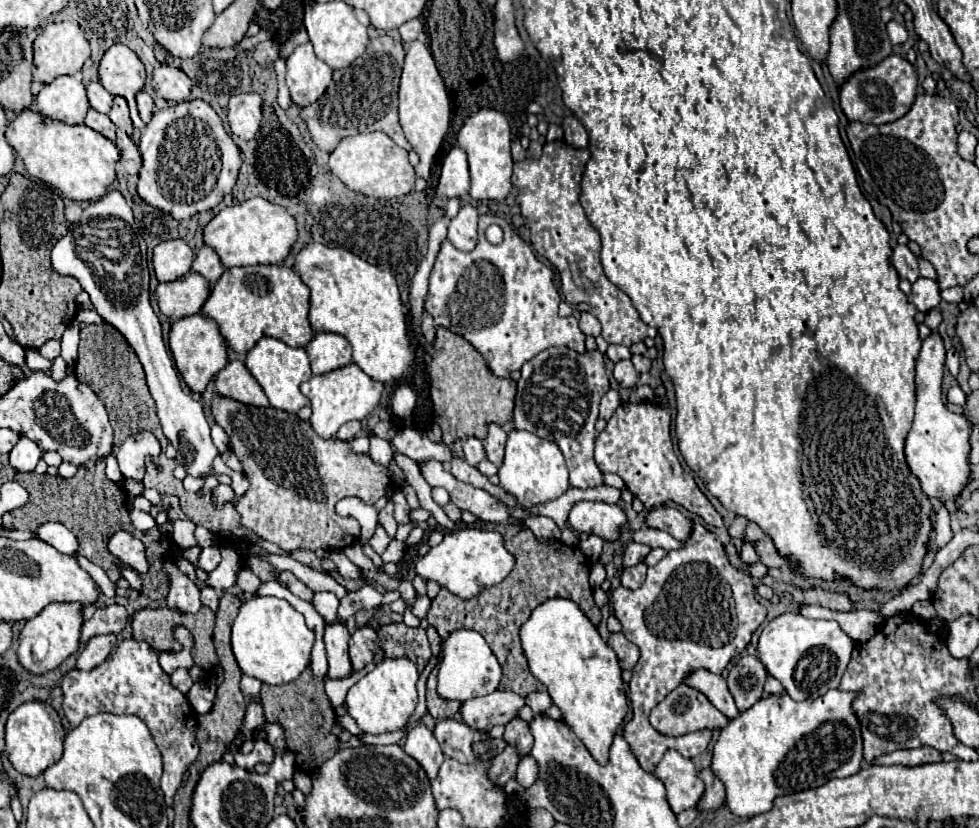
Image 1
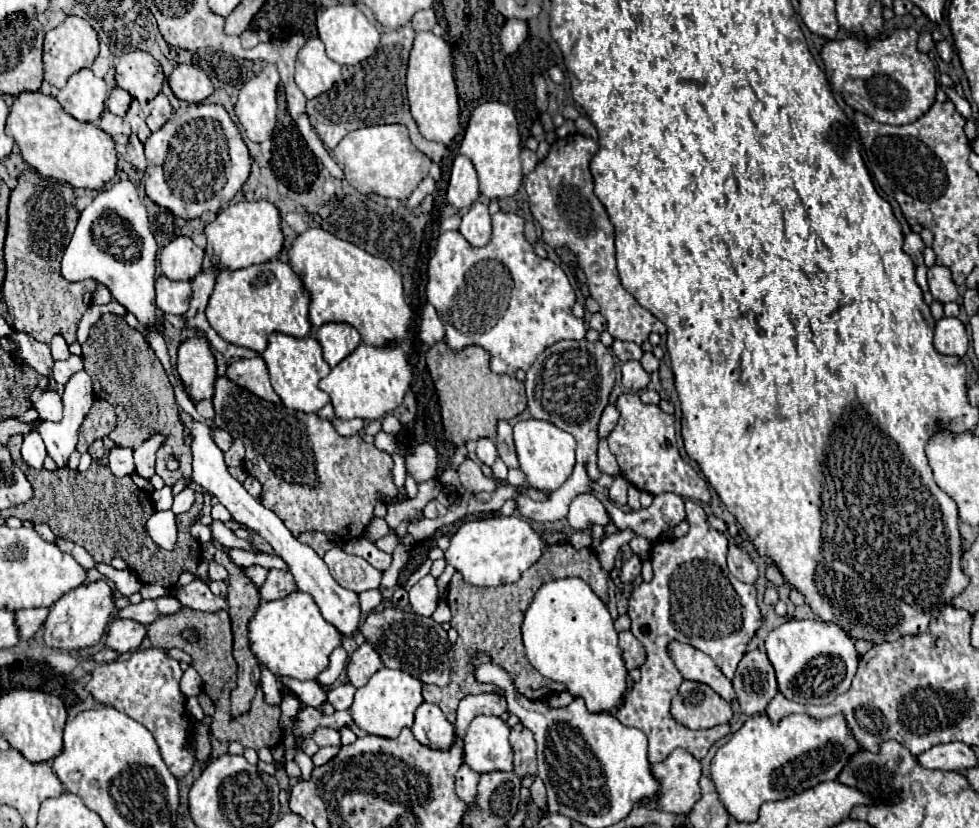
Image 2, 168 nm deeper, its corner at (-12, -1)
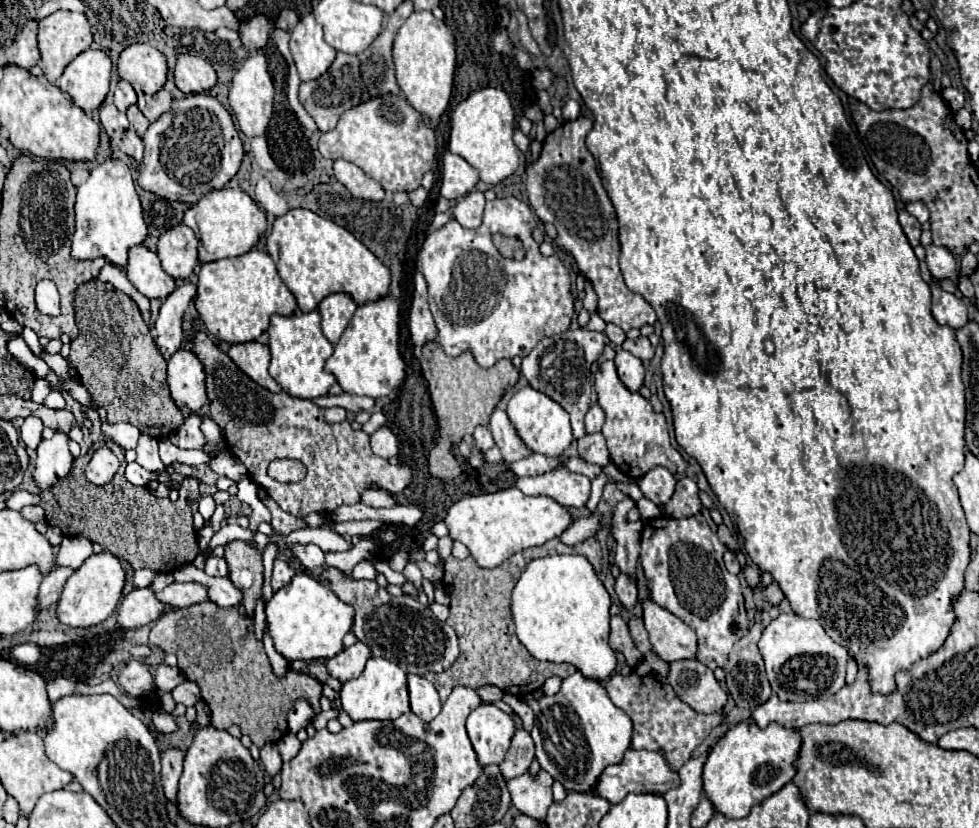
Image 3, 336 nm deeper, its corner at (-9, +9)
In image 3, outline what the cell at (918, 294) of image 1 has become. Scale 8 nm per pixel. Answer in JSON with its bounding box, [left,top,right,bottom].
[927,244,957,282]

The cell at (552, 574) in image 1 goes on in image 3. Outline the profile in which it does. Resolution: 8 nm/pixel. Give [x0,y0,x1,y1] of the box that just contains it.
[427,538,601,702]

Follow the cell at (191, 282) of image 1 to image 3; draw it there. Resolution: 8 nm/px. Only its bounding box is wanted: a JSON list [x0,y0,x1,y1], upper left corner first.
[125,244,175,298]

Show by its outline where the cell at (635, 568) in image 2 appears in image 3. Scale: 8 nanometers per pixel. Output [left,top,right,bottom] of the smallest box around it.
[615,576,637,610]

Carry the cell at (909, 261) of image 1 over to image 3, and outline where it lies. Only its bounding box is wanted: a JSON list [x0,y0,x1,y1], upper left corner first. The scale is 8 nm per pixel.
[899,210,921,246]

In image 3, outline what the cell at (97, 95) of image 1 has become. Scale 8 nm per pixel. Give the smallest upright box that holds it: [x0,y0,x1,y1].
[113,80,137,112]

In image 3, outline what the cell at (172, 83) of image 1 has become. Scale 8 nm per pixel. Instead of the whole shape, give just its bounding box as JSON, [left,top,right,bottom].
[175,54,217,94]

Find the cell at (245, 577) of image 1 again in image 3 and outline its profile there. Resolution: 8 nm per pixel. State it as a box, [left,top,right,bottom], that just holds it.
[271,558,295,592]

